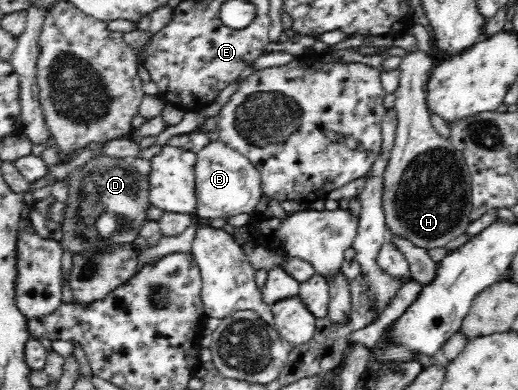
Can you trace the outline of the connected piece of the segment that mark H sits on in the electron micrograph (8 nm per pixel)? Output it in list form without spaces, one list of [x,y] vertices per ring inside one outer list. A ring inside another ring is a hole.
[[[420,50],[404,54],[398,66],[400,82],[394,92],[395,109],[398,110],[398,126],[396,126],[396,142],[390,152],[390,165],[385,171],[384,196],[382,196],[388,234],[404,235],[414,243],[414,246],[426,250],[442,248],[466,232],[470,224],[472,190],[472,177],[470,177],[462,153],[454,148],[448,138],[445,139],[439,135],[430,122],[430,114],[426,107],[426,86],[433,70],[432,66],[432,56]]]

